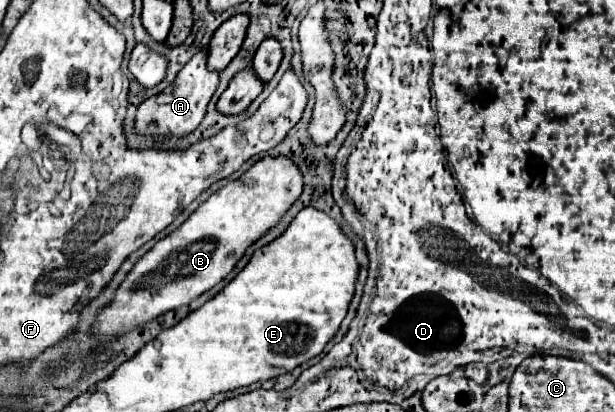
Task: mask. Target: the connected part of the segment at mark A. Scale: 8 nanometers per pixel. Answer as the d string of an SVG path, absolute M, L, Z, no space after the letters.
M201 49L177 73L175 81L167 89L149 97L139 105L135 129L139 133L173 133L173 135L185 135L195 131L205 117L207 103L211 101L217 85L219 85L219 71L207 69L207 49Z

